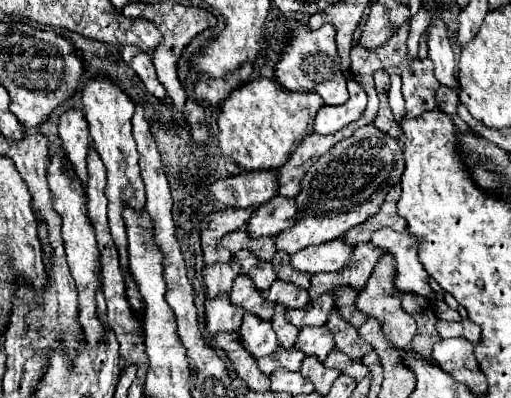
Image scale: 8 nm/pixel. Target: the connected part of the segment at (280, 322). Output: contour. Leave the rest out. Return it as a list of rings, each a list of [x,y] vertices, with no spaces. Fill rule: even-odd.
[[[276,303],[272,323],[274,323],[274,331],[276,331],[276,335],[278,335],[280,345],[282,345],[282,347],[294,347],[300,329],[294,327],[294,325],[286,319],[286,309],[284,309],[284,305]]]

